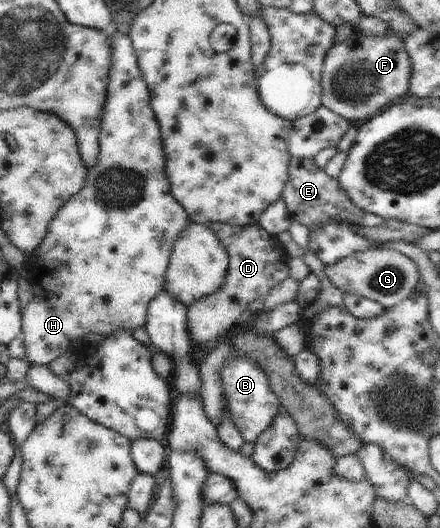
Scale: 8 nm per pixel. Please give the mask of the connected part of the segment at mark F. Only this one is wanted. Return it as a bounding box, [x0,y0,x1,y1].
[322,31,413,125]

